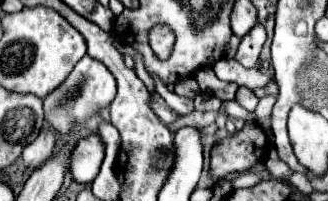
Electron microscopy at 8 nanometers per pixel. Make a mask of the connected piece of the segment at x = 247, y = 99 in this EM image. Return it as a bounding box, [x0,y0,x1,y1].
[235,87,257,111]

